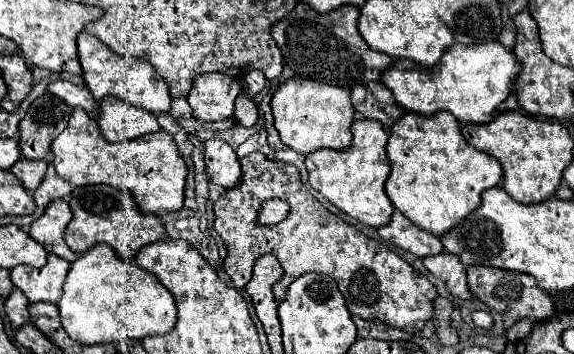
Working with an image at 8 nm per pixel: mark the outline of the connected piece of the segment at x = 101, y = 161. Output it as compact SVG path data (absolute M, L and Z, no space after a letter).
M74 108L68 128L52 142L52 152L56 172L74 186L108 184L128 190L144 214L166 214L182 208L186 162L168 132L148 134L132 142L108 142L98 122L88 118L82 108Z

